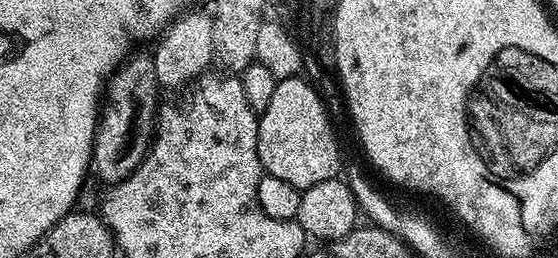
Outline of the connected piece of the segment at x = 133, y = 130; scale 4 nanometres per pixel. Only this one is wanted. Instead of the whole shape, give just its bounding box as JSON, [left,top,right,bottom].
[92,52,160,186]

